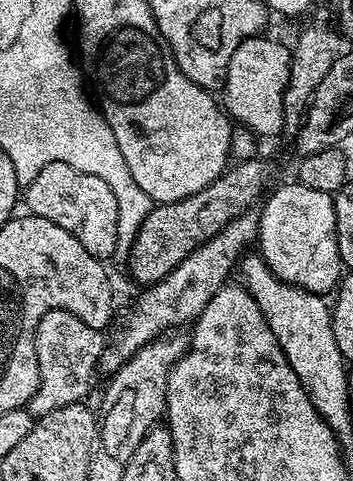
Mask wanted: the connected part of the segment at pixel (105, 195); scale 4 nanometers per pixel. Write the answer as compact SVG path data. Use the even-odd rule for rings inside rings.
M50 162L38 170L34 177L22 192L22 204L24 204L29 213L38 218L50 218L54 226L62 226L69 234L74 234L94 258L101 262L108 262L116 256L116 247L118 246L118 198L114 198L114 190L102 182L102 178L94 178L94 174L82 174L82 170L74 170L74 166L66 166L66 162Z

